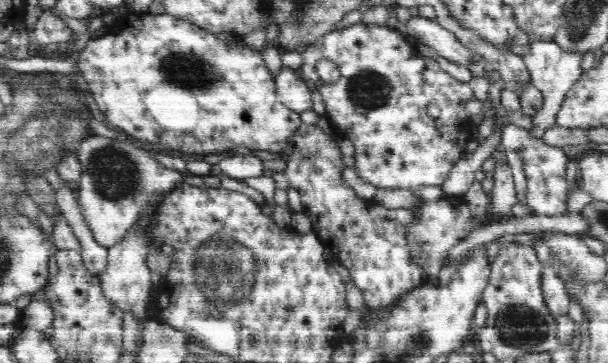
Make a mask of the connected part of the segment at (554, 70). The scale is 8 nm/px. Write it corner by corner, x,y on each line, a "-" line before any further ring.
550,41
530,42
528,51
519,56
530,72
531,84
536,87
544,97
544,105
540,111
531,116
533,129
530,134
536,138
542,138
544,131
555,125
555,119
566,100
568,91
576,85
586,72
582,69
582,53
570,53
563,51
556,43

